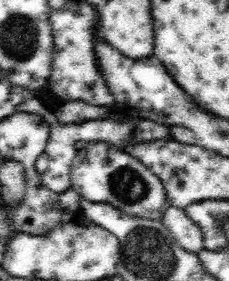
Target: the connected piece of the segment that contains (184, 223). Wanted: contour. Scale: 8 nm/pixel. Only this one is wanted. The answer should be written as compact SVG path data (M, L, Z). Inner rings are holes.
M168 207L160 220L174 237L178 247L195 254L202 252L202 229L190 220L184 209Z

